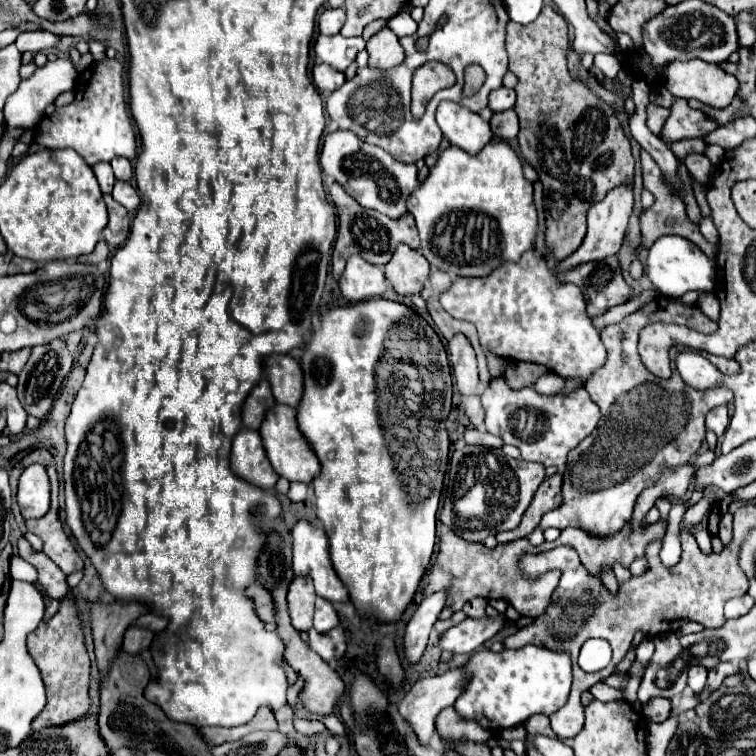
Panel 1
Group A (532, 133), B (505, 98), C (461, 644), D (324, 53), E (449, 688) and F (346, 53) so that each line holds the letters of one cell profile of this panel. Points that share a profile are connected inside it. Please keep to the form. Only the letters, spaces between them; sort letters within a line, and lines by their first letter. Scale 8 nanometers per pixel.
A
B
C
D F
E

